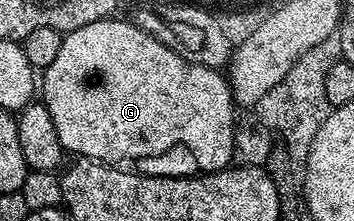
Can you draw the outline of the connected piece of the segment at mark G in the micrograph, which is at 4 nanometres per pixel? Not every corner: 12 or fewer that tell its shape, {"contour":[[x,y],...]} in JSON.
{"contour":[[128,18],[68,32],[39,95],[70,156],[233,162],[235,100]]}

